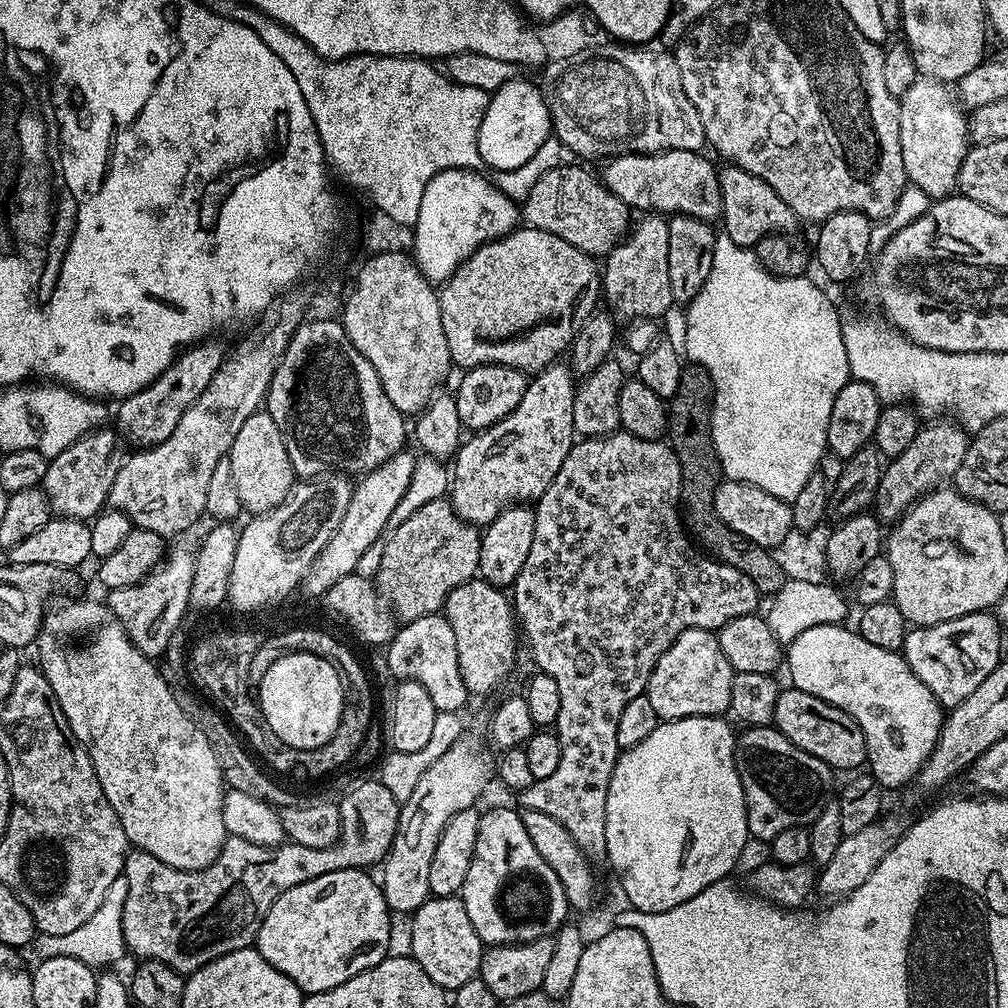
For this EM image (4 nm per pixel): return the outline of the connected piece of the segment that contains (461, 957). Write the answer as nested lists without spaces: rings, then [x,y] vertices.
[[[459,895],[432,896],[416,909],[412,920],[412,940],[441,968],[457,978],[475,977],[480,970],[480,959],[486,951],[485,945],[466,914],[466,906]]]

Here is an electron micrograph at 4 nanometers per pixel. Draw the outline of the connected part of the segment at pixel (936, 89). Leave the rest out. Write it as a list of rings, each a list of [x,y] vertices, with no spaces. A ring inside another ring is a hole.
[[[918,82],[908,92],[900,109],[901,121],[912,124],[940,124],[933,134],[932,140],[924,140],[920,148],[905,146],[902,150],[904,159],[904,175],[910,181],[911,187],[922,190],[932,202],[943,202],[957,191],[961,183],[960,167],[964,161],[965,149],[952,144],[956,140],[956,127],[965,123],[966,116],[960,113],[958,105],[952,101],[952,96],[943,83]]]

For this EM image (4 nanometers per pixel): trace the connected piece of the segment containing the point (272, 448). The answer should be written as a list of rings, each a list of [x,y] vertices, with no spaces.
[[[257,410],[253,416],[242,422],[242,430],[234,438],[226,459],[230,462],[232,488],[236,491],[235,503],[241,504],[248,514],[270,508],[279,509],[280,497],[294,487],[292,480],[292,456],[284,445],[280,424],[265,410]]]

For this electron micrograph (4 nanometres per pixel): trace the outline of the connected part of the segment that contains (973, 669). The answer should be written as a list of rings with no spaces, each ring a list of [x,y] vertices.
[[[991,611],[975,612],[950,622],[935,624],[929,628],[913,627],[904,640],[903,655],[909,661],[916,662],[919,656],[928,655],[940,663],[942,671],[948,675],[957,697],[969,696],[1002,663],[1000,656],[1000,624],[992,617]]]

